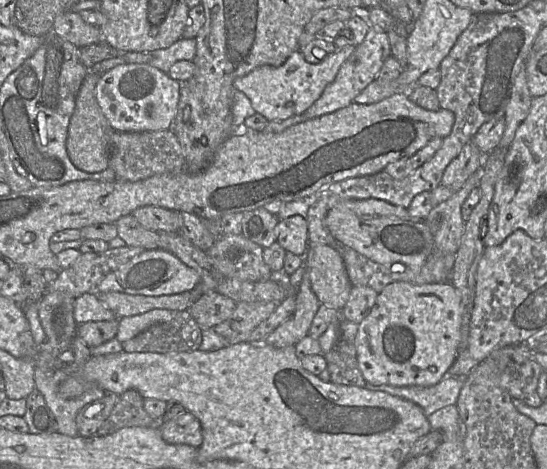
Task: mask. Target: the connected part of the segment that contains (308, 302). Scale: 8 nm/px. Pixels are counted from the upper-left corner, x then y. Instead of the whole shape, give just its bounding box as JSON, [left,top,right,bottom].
[264,267,321,348]

